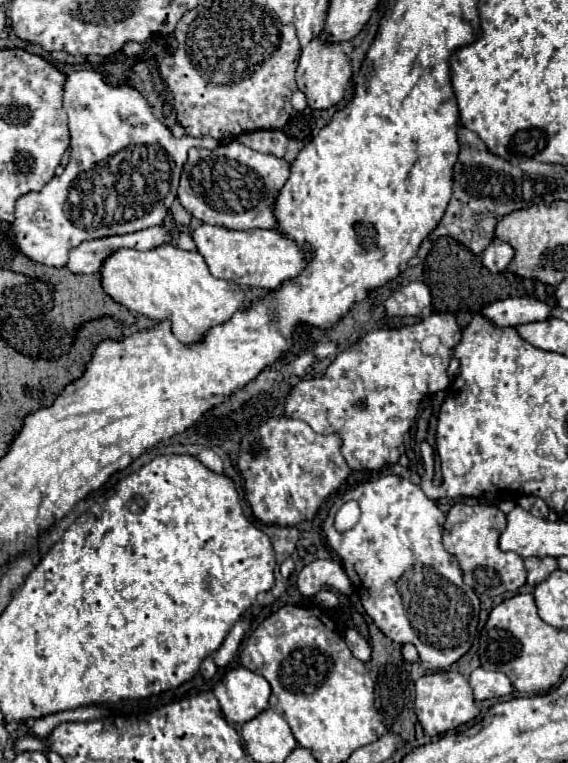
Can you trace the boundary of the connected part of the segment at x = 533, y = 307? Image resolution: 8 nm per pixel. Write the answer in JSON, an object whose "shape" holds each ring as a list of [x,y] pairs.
{"shape":[[[530,296],[508,298],[508,300],[490,304],[486,310],[482,310],[482,314],[490,318],[496,326],[516,326],[516,324],[552,318],[552,306],[536,298],[530,298]]]}

